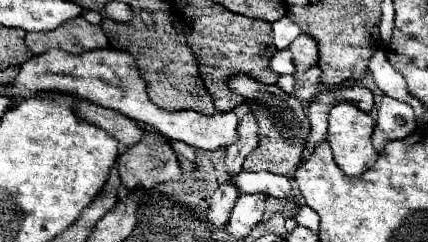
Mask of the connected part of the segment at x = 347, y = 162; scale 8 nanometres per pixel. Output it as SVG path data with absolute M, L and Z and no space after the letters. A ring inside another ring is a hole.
M339 102L329 112L327 142L331 144L337 166L343 172L347 172L347 176L359 176L359 174L363 174L367 168L371 168L375 164L379 154L377 154L377 150L373 148L373 142L371 142L373 130L375 130L375 120L369 114L365 114L363 110L359 110L351 102Z

